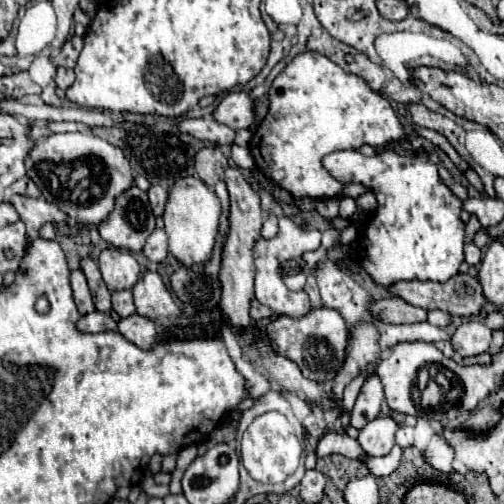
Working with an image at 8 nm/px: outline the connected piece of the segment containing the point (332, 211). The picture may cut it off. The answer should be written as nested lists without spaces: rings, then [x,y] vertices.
[[[321,199],[321,201],[317,201],[317,211],[321,211],[321,217],[325,217],[325,219],[337,217],[337,209],[339,209],[337,199]]]

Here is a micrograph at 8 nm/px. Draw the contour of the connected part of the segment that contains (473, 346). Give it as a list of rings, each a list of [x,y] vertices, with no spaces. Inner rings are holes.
[[[481,321],[463,323],[453,333],[451,345],[461,357],[473,357],[485,353],[491,345],[491,329],[485,327]]]

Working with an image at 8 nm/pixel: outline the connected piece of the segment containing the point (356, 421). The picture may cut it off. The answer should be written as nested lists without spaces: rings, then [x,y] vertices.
[[[371,373],[365,379],[361,393],[357,397],[357,403],[351,411],[351,427],[363,429],[369,421],[373,421],[379,415],[381,403],[383,403],[383,385],[381,385],[377,373]]]

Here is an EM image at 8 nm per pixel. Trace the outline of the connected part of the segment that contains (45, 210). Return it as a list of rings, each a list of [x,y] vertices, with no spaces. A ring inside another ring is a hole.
[[[13,195],[11,203],[15,205],[21,221],[27,227],[27,237],[39,237],[39,229],[47,223],[47,221],[55,221],[55,225],[63,225],[63,233],[71,235],[75,233],[69,225],[67,225],[67,215],[53,203],[45,201],[45,199],[31,199],[31,197],[23,197],[23,195]]]

